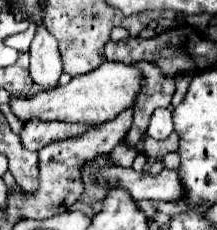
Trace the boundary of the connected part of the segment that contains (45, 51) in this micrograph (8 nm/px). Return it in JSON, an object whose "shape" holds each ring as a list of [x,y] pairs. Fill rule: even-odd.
{"shape":[[[38,26],[30,46],[30,76],[38,86],[50,90],[58,86],[60,74],[62,62],[58,56],[56,40],[46,32],[46,28]]]}

